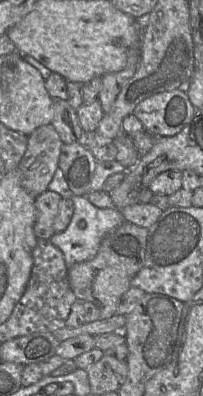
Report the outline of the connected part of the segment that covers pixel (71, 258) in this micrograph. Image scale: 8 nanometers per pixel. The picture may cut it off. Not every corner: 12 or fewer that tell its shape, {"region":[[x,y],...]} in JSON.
{"region":[[73,196],[74,213],[50,241],[67,267],[93,258],[126,221],[115,207]]}

